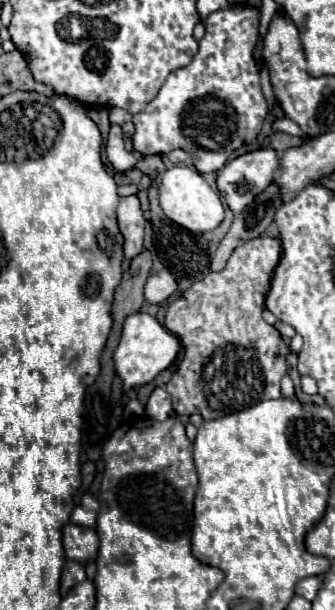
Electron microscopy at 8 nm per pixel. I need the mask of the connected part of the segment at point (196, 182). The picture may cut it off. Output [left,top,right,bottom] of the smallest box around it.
[158,165,224,233]

